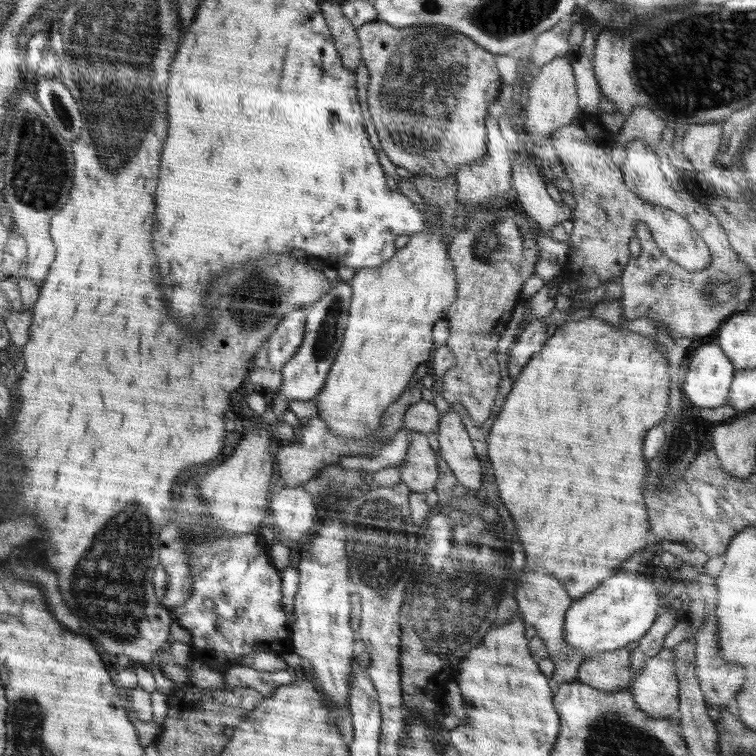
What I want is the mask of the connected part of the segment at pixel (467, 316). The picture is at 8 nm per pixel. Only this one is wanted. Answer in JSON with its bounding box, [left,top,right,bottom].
[443,187,539,426]

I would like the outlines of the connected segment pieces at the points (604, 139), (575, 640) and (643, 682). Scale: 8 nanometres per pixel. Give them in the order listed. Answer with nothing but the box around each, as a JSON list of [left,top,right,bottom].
[[549,117,711,293],[563,572,665,660],[630,649,679,718]]

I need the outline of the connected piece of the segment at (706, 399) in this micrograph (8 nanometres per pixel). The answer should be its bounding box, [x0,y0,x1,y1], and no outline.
[684,344,734,408]

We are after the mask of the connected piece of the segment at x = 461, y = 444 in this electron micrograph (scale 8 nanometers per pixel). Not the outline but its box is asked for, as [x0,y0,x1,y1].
[433,411,483,490]

